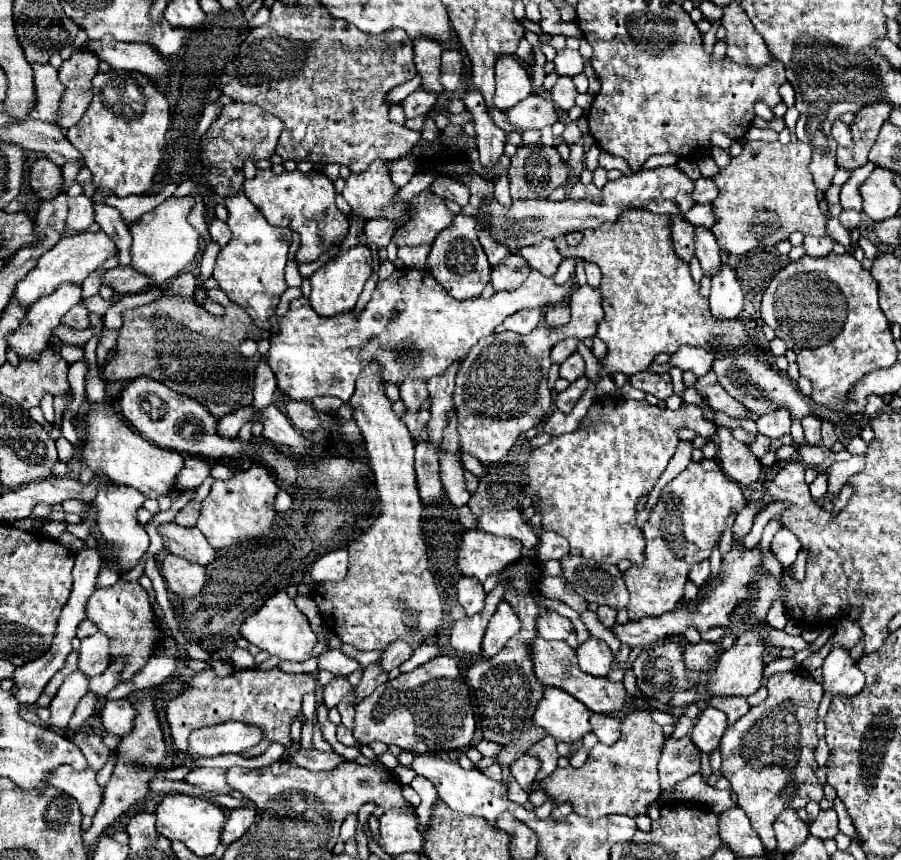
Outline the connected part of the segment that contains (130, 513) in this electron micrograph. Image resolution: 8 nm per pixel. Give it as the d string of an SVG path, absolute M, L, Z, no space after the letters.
M101 472L97 474L97 478L99 478L101 486L97 490L97 496L91 502L91 506L95 506L97 514L99 514L97 526L103 534L103 538L109 542L109 552L111 552L111 556L115 556L117 568L127 572L141 560L141 556L145 554L145 550L149 546L149 536L147 536L145 528L137 522L137 508L145 502L145 496L127 486L109 488L109 478Z

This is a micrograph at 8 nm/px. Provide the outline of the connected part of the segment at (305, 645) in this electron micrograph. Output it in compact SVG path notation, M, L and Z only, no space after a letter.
M285 590L273 594L255 614L251 614L241 624L239 632L249 644L255 644L257 648L265 650L269 656L277 656L281 660L291 660L291 662L307 660L311 656L313 646L317 644L317 636L313 634L305 614L297 610L295 602L287 596Z

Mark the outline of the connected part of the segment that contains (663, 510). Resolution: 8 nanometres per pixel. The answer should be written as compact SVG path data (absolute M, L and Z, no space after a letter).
M701 460L701 462L691 462L677 478L673 478L669 482L669 486L665 486L657 506L651 512L651 518L645 522L643 526L643 534L647 540L645 546L645 568L629 568L623 578L629 590L629 604L627 604L627 612L629 612L629 620L637 622L643 616L661 616L665 612L671 612L677 608L677 602L683 598L683 586L687 582L687 572L693 564L707 560L713 546L719 542L721 532L725 530L727 524L727 516L729 510L737 510L741 512L741 508L745 506L745 498L741 488L737 486L737 482L733 482L731 478L727 478L721 470L721 466L715 460Z

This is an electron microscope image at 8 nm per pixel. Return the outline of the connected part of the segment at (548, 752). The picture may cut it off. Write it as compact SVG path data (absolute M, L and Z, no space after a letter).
M545 736L543 740L539 740L537 744L533 744L525 754L529 754L529 756L535 756L535 758L539 758L541 760L541 768L539 768L539 772L537 772L537 782L541 782L543 778L547 778L555 768L557 768L557 750L555 750L555 746L557 746L557 742L553 742L553 738L549 738L549 736Z

